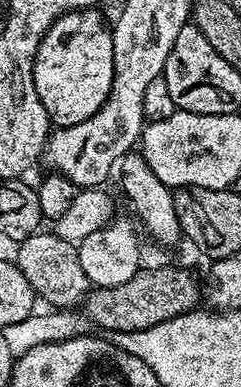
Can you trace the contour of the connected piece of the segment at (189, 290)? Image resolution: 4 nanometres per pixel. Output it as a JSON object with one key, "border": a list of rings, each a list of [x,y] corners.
{"border":[[[148,268],[136,272],[130,282],[122,282],[122,286],[110,286],[109,288],[93,287],[82,301],[82,315],[89,325],[96,330],[106,328],[119,334],[122,332],[137,332],[150,326],[158,326],[158,322],[166,322],[175,316],[181,316],[193,311],[198,302],[202,300],[202,284],[199,284],[184,268]]]}

